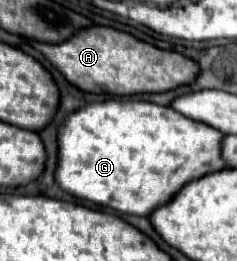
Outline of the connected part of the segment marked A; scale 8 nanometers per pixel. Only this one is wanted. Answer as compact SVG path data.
M105 26L83 28L75 36L59 44L45 44L35 40L31 40L29 44L39 50L67 78L67 82L95 94L103 92L115 96L131 96L139 92L165 92L193 82L197 74L197 66L193 60L177 52L159 50L147 42L133 38L127 32Z

